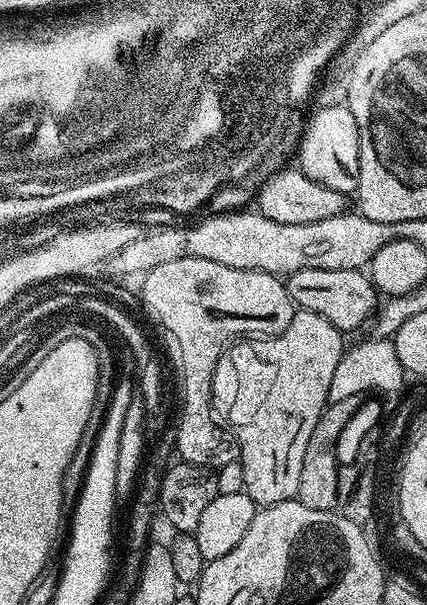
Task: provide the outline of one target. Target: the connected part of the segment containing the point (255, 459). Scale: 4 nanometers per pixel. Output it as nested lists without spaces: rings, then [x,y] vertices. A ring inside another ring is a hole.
[[[299,310],[296,311],[295,317],[289,322],[289,326],[285,326],[283,332],[268,335],[266,338],[243,338],[224,348],[221,358],[213,370],[211,406],[229,425],[230,431],[239,445],[237,458],[243,463],[243,469],[245,470],[243,491],[249,494],[249,498],[253,498],[256,506],[280,504],[286,500],[293,500],[298,497],[299,483],[301,482],[301,462],[305,459],[305,446],[309,443],[309,434],[313,434],[313,426],[317,426],[317,418],[321,418],[324,408],[328,405],[327,395],[329,394],[329,386],[333,382],[333,370],[337,370],[337,362],[341,362],[345,351],[343,340],[345,340],[344,333],[335,328],[333,322],[325,322],[325,318],[321,318],[321,314]]]

